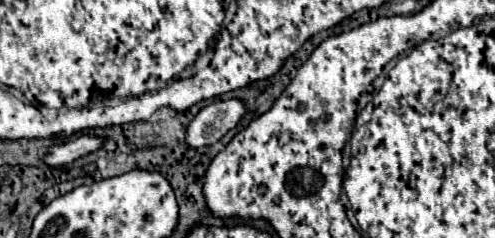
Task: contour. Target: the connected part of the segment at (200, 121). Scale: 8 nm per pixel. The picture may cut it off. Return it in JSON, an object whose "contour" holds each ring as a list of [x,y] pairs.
{"contour":[[[239,99],[213,101],[203,107],[195,119],[187,125],[185,143],[191,149],[217,143],[229,129],[233,129],[245,113],[245,105]]]}

